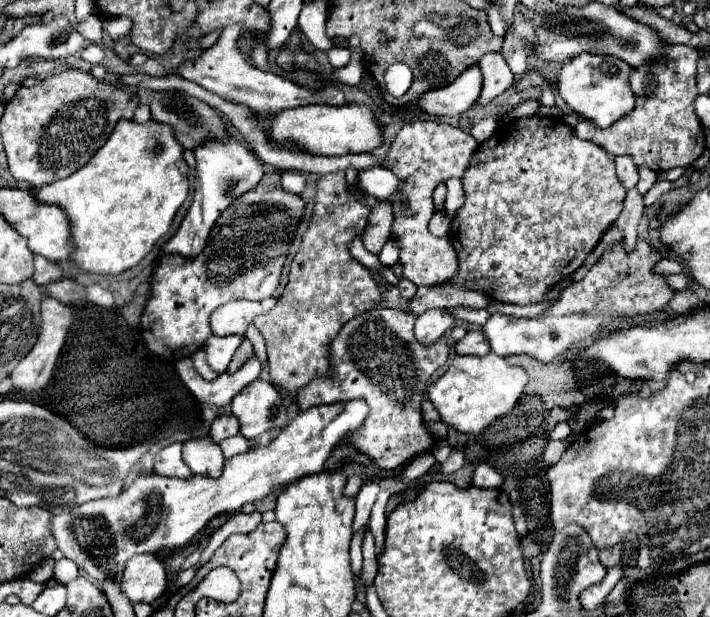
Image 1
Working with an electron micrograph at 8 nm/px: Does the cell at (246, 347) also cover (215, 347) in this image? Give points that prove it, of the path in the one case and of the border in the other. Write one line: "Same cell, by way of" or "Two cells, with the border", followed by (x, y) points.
Two cells, with the border (226, 372), (228, 366), (230, 365), (230, 362), (232, 361), (233, 355), (236, 353), (238, 346), (240, 346), (240, 344), (242, 343), (243, 337)

